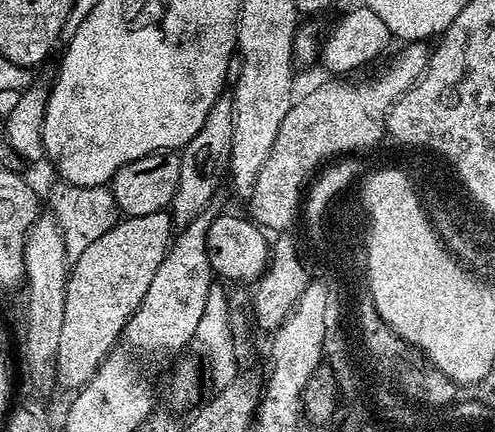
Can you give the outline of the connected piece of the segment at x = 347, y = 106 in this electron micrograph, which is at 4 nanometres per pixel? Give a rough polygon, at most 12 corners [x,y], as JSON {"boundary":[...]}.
{"boundary":[[406,43],[378,76],[294,99],[247,197],[273,234],[299,220],[323,162],[386,135],[425,73]]}

